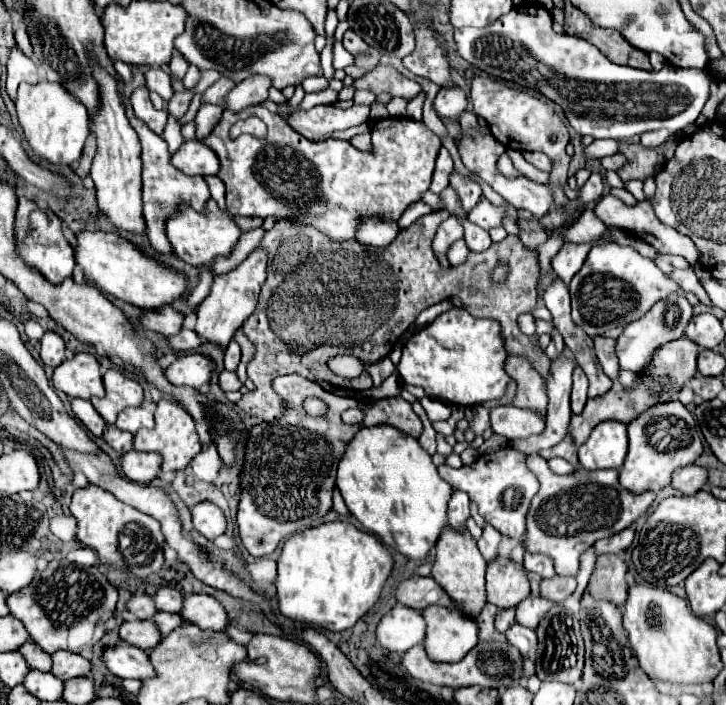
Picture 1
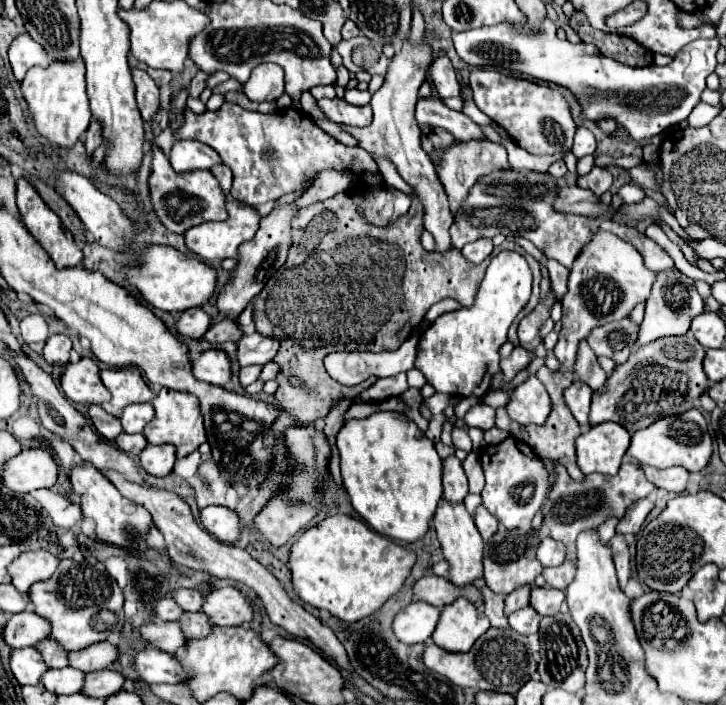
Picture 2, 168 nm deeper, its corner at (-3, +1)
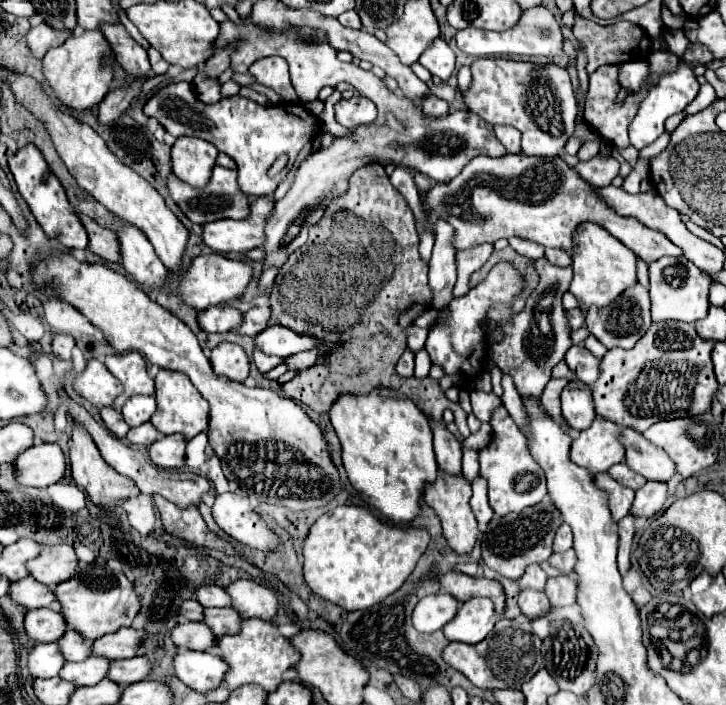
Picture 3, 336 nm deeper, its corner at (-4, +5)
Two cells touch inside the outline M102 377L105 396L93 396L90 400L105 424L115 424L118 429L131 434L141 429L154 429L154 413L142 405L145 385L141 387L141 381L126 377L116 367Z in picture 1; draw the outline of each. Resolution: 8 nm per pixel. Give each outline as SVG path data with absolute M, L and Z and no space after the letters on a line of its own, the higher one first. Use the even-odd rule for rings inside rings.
M116 367L109 369L102 377L105 396L93 396L90 400L93 408L105 420L105 424L111 426L116 423L121 410L142 405L146 387L141 387L141 381L126 377Z
M143 405L129 407L118 413L114 424L118 429L128 431L131 434L135 434L141 429L154 429L154 413L149 411L147 407L143 407Z

